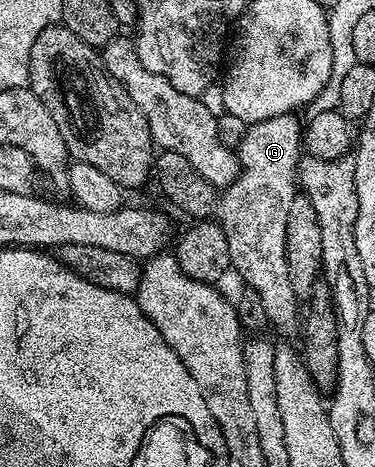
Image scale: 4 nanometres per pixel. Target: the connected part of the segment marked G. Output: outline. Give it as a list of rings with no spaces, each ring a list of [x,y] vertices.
[[[295,114],[269,118],[265,122],[250,125],[244,140],[237,149],[239,158],[239,176],[232,184],[227,185],[221,196],[217,209],[218,219],[225,230],[225,242],[229,242],[229,258],[231,268],[239,271],[239,276],[246,287],[257,290],[261,294],[261,306],[265,306],[268,325],[276,328],[283,336],[298,337],[301,332],[301,301],[293,294],[289,286],[289,266],[285,262],[287,249],[287,223],[289,222],[289,206],[293,206],[293,198],[297,194],[297,173],[303,147],[304,125],[299,124],[300,117]]]

